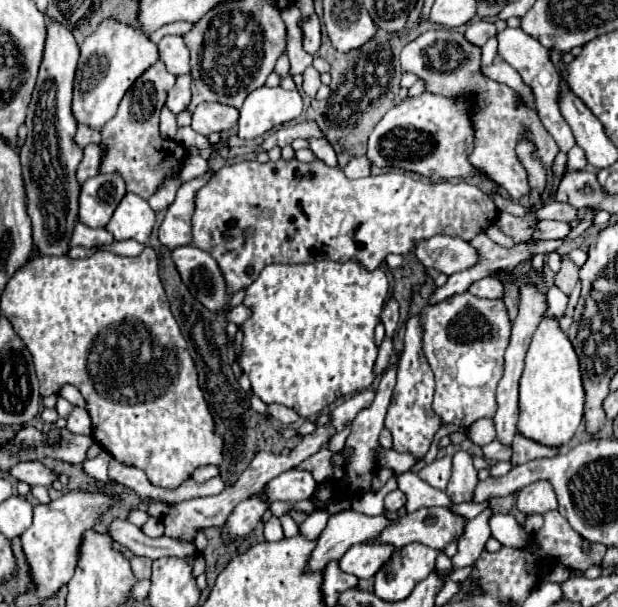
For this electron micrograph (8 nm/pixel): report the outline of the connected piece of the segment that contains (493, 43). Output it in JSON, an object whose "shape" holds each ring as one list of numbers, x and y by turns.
{"shape":[[495,35,495,37,489,39,489,41,487,41,487,43,482,47,481,64,493,63,494,57,497,54,497,47,498,41]]}

